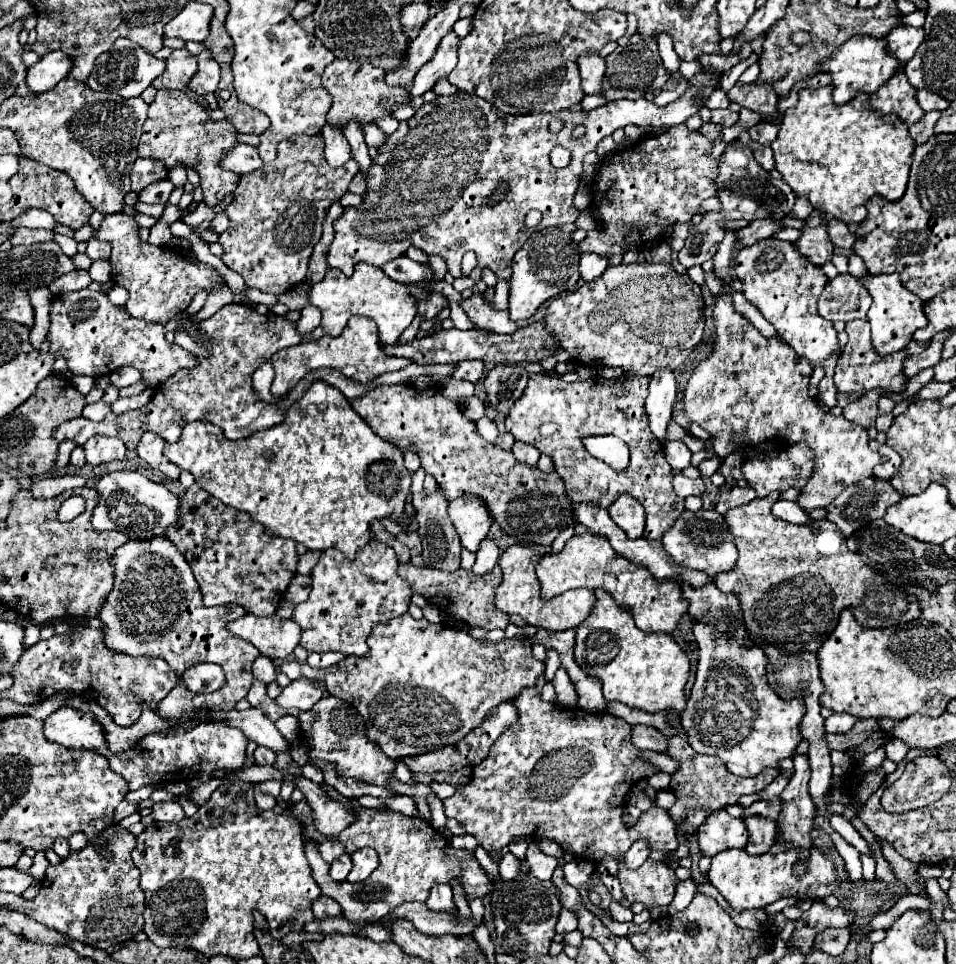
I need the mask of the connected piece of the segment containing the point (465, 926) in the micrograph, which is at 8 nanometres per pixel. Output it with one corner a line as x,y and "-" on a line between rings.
402,903
394,911
390,911
388,917
380,921
380,925
390,927
392,917
406,917
424,935
460,937
460,935
470,935
478,927
478,921
472,915
468,919
464,919
464,917
460,917
458,911
454,915
448,911
432,911
426,903

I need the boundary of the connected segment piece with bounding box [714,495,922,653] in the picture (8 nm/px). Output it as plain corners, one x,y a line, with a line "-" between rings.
768,495
768,497
764,497
764,499
754,499
754,501
748,503
748,505
730,509
730,511
724,515
726,523
730,525
730,531
736,535
736,547
738,547
740,557
738,557
736,567
734,567
732,571
728,571
728,573
716,575
716,577
714,577
714,583
718,585
720,591
724,591
724,593
736,593
736,595
740,597
740,607
742,607
742,611
744,611
744,617
746,617
746,623
748,623
746,627
750,629
750,633
760,635
766,643
770,643
770,645
774,645
774,647
778,647
778,649
788,649
788,651
794,649
794,651
810,651
810,653
816,653
818,647
820,647
820,645
828,639
828,635
834,631
834,627
836,627
836,623
838,623
838,615
840,615
842,609
850,609
850,611
854,613
856,621
858,621
860,625
864,625
864,627
894,627
894,625
908,623
908,621
912,621
912,619
922,617
922,611
920,611
920,605
918,605
916,595
910,595
910,593
904,591
904,587
900,587
900,585
888,583
888,579
884,579
882,575
876,575
876,571
872,571
868,565
864,565
864,563
858,559
858,555
852,553
852,551
846,547
846,537
842,535
842,531
836,529
830,521
822,519
822,521
810,521
810,523
806,523
806,525
790,525
790,523
786,523
786,521
782,521
782,519
776,519
776,517
772,515
772,511
770,511
772,505
774,505
774,501
772,501
770,495

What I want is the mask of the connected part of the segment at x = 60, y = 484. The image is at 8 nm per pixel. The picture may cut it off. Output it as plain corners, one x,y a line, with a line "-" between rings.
66,475
66,477
48,477
48,479
40,479
34,481
30,487
30,493
34,499
50,499
56,497
64,491
76,489
76,487
84,487
86,485
86,477
78,477
78,475

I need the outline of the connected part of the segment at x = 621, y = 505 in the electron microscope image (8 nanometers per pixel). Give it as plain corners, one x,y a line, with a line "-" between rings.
620,495
612,507
608,509
610,517
614,523
620,525
622,531
626,531
626,535
630,539
640,539
640,535
644,533
644,507
632,497
632,495

